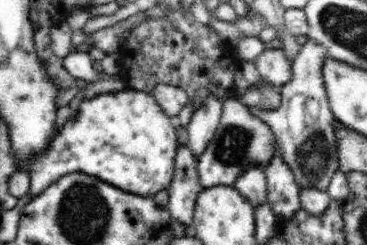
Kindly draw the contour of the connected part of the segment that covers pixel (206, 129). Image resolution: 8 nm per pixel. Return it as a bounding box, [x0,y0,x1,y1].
[187,94,224,163]

